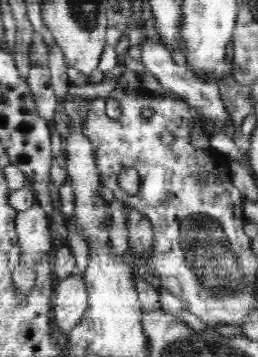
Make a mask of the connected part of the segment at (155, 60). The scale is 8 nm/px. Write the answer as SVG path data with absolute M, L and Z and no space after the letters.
M148 39L148 41L145 41L145 43L140 46L140 49L140 62L146 67L146 69L151 71L154 77L159 80L159 83L161 83L165 89L169 89L174 94L177 94L190 106L195 107L199 114L213 121L214 127L219 128L219 133L226 133L227 114L229 113L226 112L225 106L223 106L223 100L221 100L221 96L219 95L217 84L201 81L186 64L176 64L171 56L172 53L158 42L155 43L155 41Z

